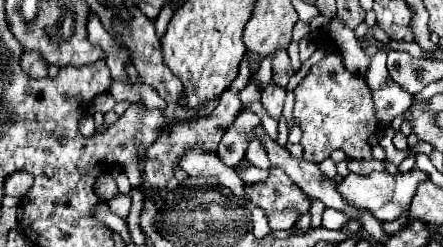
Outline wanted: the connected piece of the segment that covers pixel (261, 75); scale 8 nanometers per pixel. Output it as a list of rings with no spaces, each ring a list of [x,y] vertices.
[[[274,54],[266,57],[261,63],[260,67],[257,70],[256,74],[253,76],[253,80],[257,80],[260,82],[261,89],[263,90],[272,79],[272,60]]]

